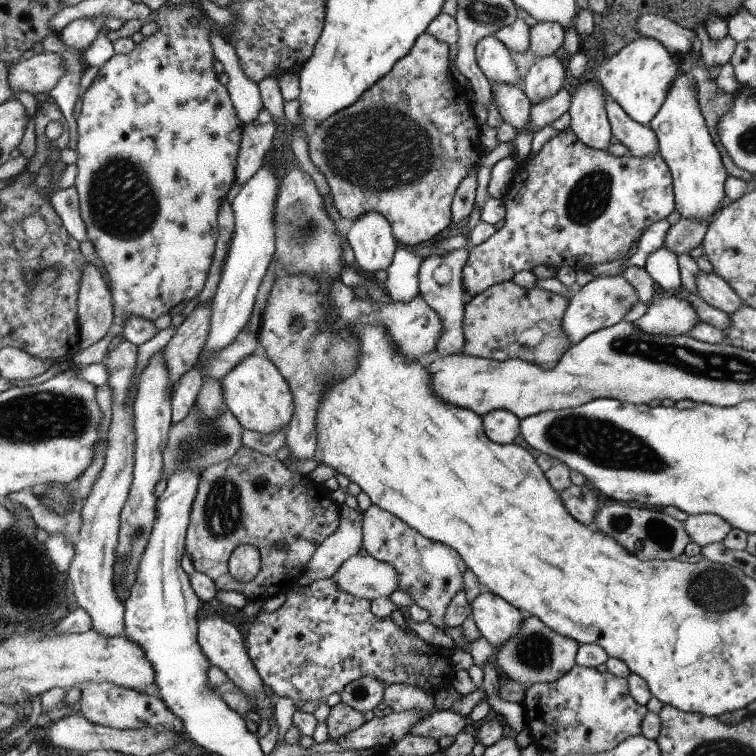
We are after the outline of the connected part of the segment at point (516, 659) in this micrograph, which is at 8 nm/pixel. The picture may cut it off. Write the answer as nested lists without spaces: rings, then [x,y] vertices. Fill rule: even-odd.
[[[526,615],[518,634],[494,648],[493,658],[507,679],[523,685],[551,683],[577,664],[576,655],[579,646],[579,642],[558,634],[536,615]]]

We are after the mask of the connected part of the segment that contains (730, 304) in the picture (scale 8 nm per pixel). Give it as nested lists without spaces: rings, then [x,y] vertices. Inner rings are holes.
[[[700,272],[698,276],[698,296],[710,306],[733,315],[738,312],[745,302],[734,289],[716,273],[706,274]]]

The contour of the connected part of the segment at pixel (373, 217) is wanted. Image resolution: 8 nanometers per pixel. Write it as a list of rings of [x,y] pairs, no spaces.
[[[365,212],[352,220],[347,232],[354,251],[356,266],[373,276],[376,270],[386,270],[399,247],[390,221],[381,212]]]

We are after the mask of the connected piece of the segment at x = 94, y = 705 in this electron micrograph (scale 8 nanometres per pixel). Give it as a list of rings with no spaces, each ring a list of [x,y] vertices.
[[[108,682],[87,683],[82,688],[81,694],[82,697],[76,705],[77,711],[92,724],[113,729],[139,729],[142,726],[164,725],[170,727],[175,733],[184,733],[183,722],[178,716],[168,710],[168,707],[162,702],[160,697],[156,697],[156,694],[142,694],[138,691]]]

